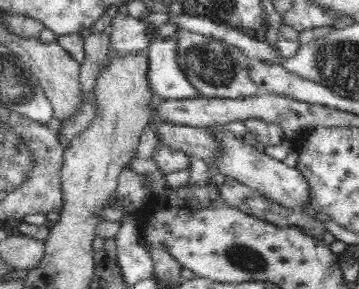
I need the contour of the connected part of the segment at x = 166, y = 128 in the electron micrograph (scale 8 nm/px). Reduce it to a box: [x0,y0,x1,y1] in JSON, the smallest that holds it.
[155,123,220,161]

